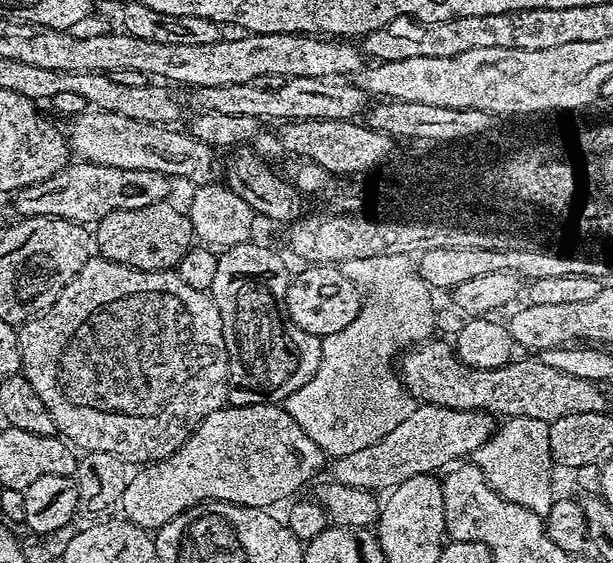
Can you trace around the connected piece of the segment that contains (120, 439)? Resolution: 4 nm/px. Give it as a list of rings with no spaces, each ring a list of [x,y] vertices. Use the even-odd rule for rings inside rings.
[[[103,258],[88,260],[86,266],[78,270],[75,278],[66,285],[62,294],[58,294],[58,298],[45,312],[19,325],[16,337],[20,347],[23,376],[30,382],[30,386],[34,386],[34,391],[37,392],[38,398],[42,398],[46,410],[50,410],[50,418],[54,418],[57,433],[69,445],[84,452],[114,454],[125,462],[137,460],[137,465],[140,466],[165,460],[183,446],[190,433],[206,417],[228,404],[228,351],[226,338],[222,334],[222,314],[218,314],[218,306],[208,292],[194,290],[194,286],[182,282],[180,273],[176,270],[144,272],[140,268],[131,268]]]

